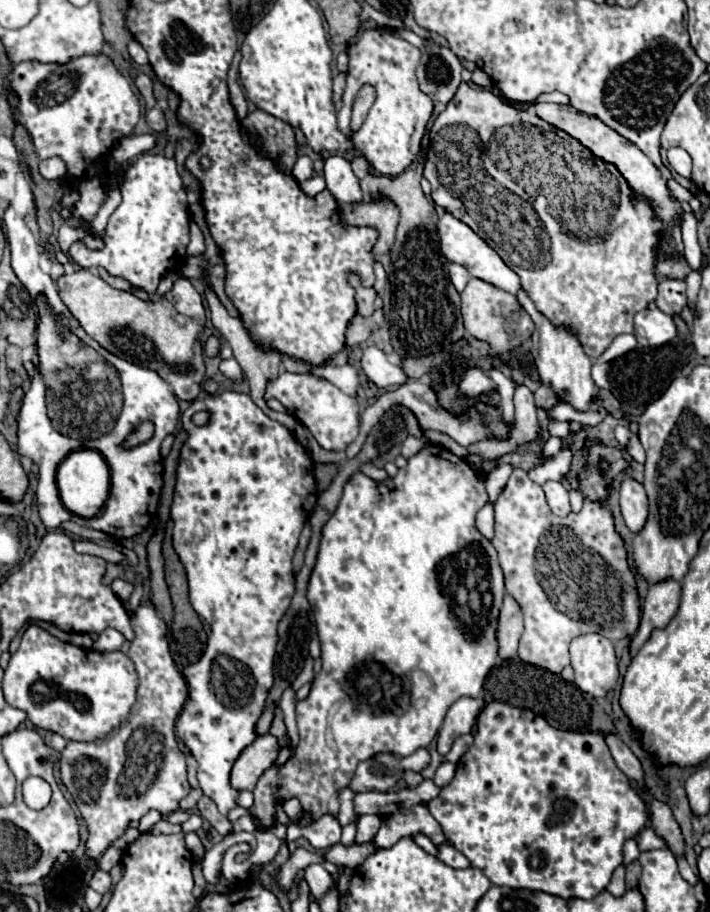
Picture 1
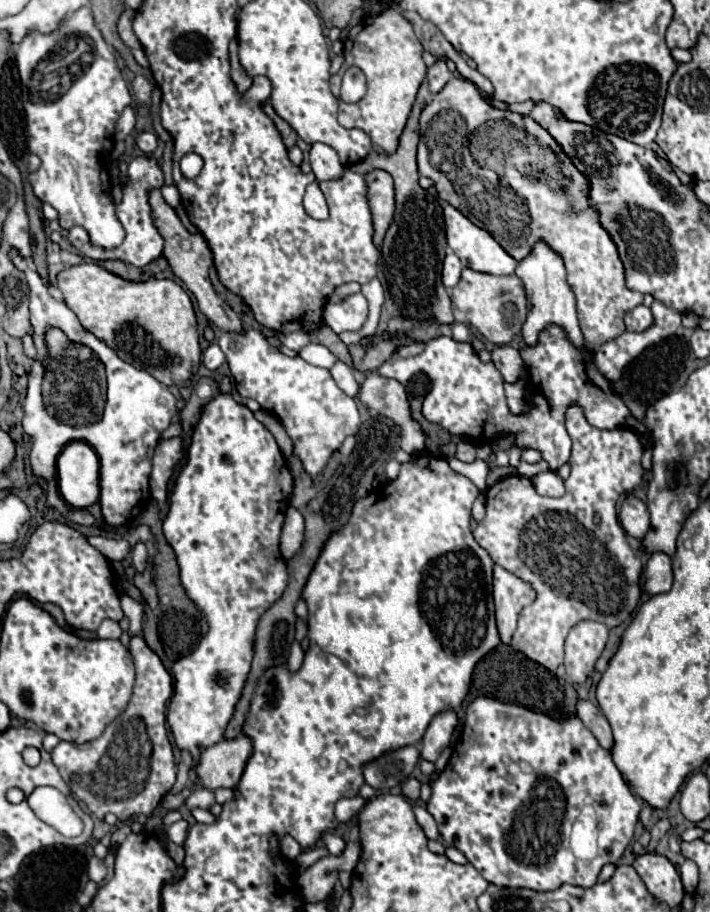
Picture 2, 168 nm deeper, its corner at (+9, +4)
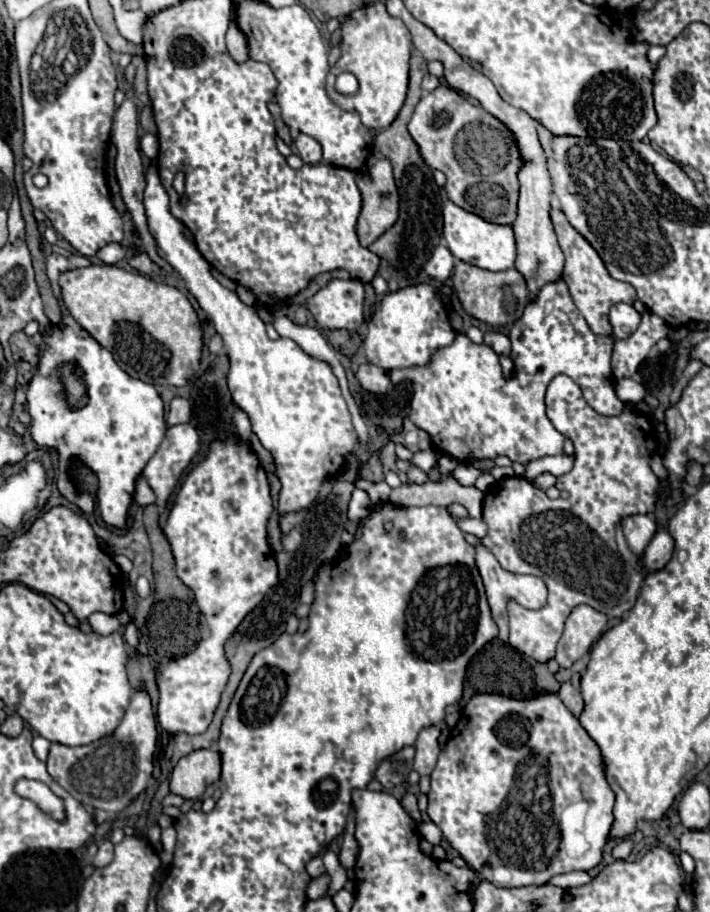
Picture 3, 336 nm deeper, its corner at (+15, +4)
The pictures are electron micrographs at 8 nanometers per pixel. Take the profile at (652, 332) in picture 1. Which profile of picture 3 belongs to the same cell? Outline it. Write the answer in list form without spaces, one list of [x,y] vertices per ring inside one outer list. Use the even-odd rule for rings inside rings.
[[[616,304],[610,310],[610,324],[616,338],[628,338],[640,324],[640,314],[630,304]]]

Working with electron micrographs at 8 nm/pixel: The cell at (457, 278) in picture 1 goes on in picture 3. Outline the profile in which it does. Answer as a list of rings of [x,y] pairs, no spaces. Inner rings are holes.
[[[438,246],[426,264],[426,274],[436,282],[446,282],[454,268],[454,256],[446,246]]]

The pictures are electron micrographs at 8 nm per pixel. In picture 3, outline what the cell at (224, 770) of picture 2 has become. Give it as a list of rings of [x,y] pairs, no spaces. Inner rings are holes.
[[[194,750],[180,758],[170,778],[170,790],[182,798],[200,798],[204,790],[220,780],[222,756],[218,750]]]

